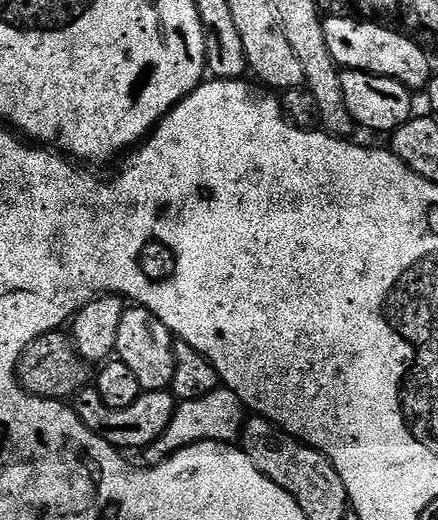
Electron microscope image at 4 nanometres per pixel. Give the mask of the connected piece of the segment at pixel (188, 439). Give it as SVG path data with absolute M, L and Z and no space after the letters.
M218 388L199 400L182 402L178 405L175 416L167 428L167 432L159 440L152 442L143 451L144 461L151 466L157 466L167 460L175 452L187 448L196 442L223 442L233 444L241 437L247 421L247 410L242 399L232 394L230 390Z

